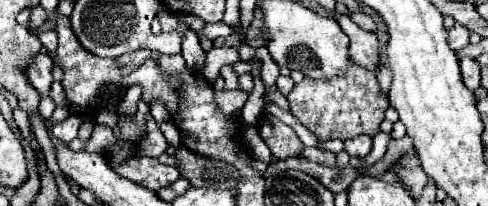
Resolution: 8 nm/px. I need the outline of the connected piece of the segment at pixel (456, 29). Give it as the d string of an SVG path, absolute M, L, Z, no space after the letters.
M456 23L456 25L448 31L448 45L450 45L450 49L454 49L454 51L464 49L464 47L468 45L468 35L470 35L470 31L468 31L466 27L462 27L462 25Z

